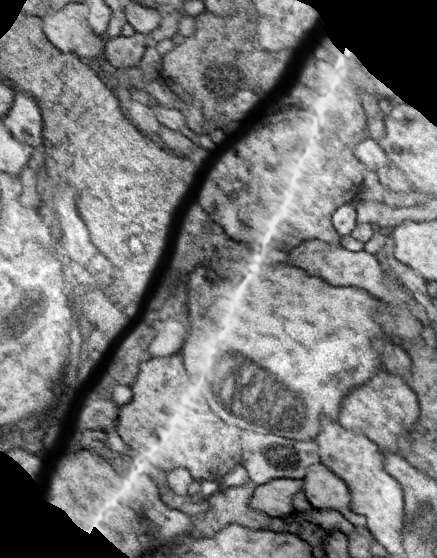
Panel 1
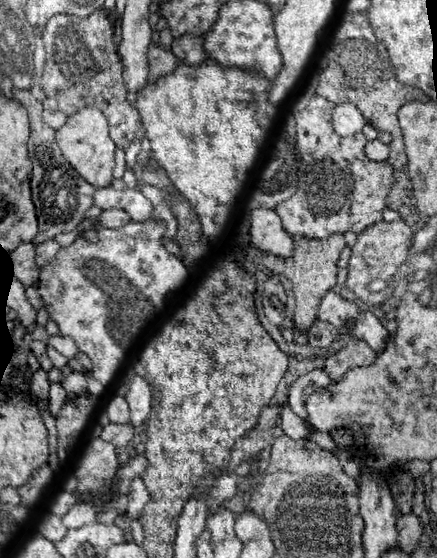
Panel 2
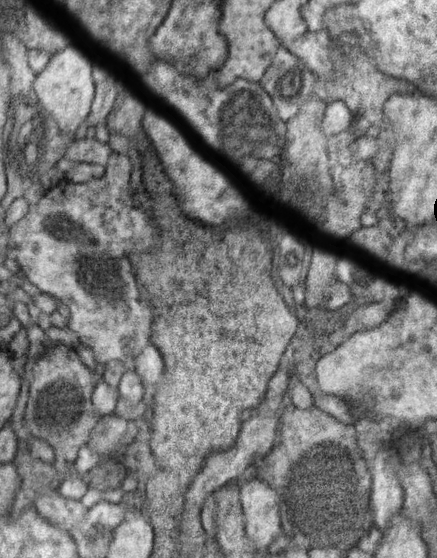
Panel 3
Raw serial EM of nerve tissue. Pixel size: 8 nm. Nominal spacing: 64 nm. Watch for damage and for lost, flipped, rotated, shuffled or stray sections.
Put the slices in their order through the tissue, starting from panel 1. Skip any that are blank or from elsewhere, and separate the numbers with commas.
1, 3, 2

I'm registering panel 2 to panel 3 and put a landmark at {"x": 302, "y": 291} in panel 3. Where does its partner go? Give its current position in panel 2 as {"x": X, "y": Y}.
{"x": 291, "y": 330}

